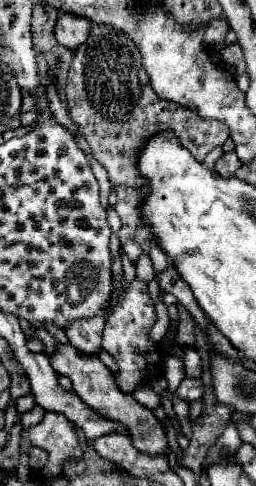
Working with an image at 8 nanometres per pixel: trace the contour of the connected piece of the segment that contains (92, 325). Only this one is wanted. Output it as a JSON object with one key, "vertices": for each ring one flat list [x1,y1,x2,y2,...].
{"vertices":[[103,314,93,320,73,322,73,326,69,326,67,330,70,344,89,356,97,356,101,352,101,338,103,338,105,322,107,318]]}

